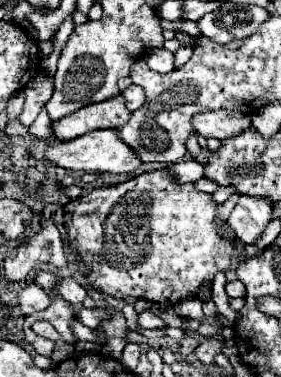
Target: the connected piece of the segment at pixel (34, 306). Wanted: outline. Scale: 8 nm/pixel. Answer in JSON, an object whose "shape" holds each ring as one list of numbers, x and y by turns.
{"shape":[[29,284,29,286,21,288,19,294,17,294,17,298,19,298,19,308,21,308,23,316,39,312,39,310,47,308,47,304,49,304,45,292,39,290,37,284]]}

